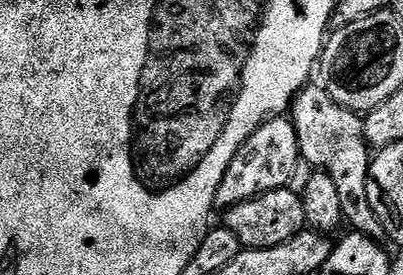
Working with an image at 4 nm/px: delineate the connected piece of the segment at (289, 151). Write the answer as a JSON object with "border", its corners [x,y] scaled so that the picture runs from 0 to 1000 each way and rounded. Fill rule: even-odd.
{"border":[[[692,418],[655,440],[600,524],[596,549],[586,549],[576,593],[566,593],[566,622],[556,622],[556,651],[546,651],[546,680],[536,695],[533,764],[558,767],[586,738],[605,738],[615,724],[645,713],[648,702],[712,684],[742,578],[730,444],[717,422]]]}

